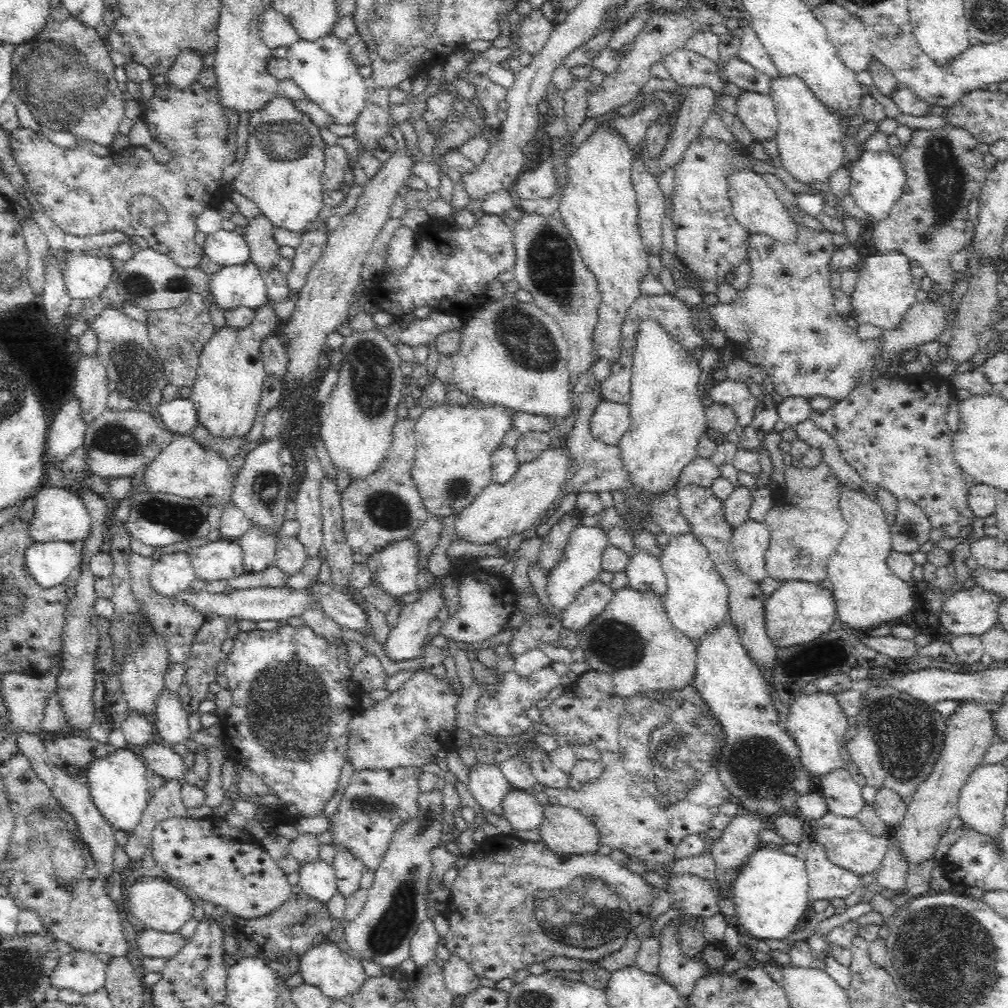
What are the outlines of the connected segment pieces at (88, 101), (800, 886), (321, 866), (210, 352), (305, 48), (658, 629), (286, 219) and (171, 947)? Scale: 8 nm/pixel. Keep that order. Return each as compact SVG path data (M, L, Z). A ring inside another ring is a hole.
M71 16L64 21L50 19L40 34L12 52L11 94L52 134L67 132L87 148L92 144L111 146L125 117L114 68L96 30L81 26Z
M763 844L752 853L752 856L737 870L736 879L730 884L731 895L735 909L736 924L746 935L758 940L784 940L795 931L804 910L807 909L809 879L805 860L799 860L795 855L786 854L777 846Z
M324 860L302 864L298 868L298 874L302 891L318 902L327 903L337 892L337 879L333 866Z
M266 302L257 309L257 314L249 325L237 329L228 324L216 327L201 348L190 400L197 409L200 425L208 428L212 434L239 437L250 432L267 376L260 346L264 338L275 333L278 320L272 305Z
M336 34L319 40L308 41L299 38L288 47L288 62L291 79L304 91L308 100L328 111L337 124L352 125L362 112L367 95L366 81L351 54L347 42Z
M630 586L616 590L613 592L612 600L609 600L609 603L604 607L604 610L601 613L598 613L591 621L588 621L588 624L585 624L576 633L578 635L577 647L584 652L585 660L588 662L588 666L590 666L590 668L594 671L608 674L612 678L615 692L620 696L627 698L636 693L643 693L644 691L669 691L670 689L680 688L682 685L690 685L693 682L696 672L696 642L690 639L690 637L684 635L684 633L680 632L680 629L677 629L672 624L672 621L668 618L665 608L663 607L662 595L650 591L640 592Z
M278 93L262 108L251 112L250 120L246 125L249 132L247 152L241 162L240 174L232 180L231 189L254 201L260 212L264 213L276 228L304 233L306 228L312 227L318 212L324 207L321 176L324 172L324 152L327 144L324 143L320 135L320 127L314 123L312 117L296 111L294 100Z
M146 929L137 934L138 952L146 958L170 959L176 956L182 947L187 944L182 934L169 934L157 932L153 929Z

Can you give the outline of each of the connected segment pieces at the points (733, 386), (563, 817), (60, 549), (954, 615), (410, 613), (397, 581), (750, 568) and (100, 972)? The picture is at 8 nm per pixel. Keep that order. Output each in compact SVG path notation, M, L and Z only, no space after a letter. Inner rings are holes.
M726 379L709 387L709 402L720 402L732 409L740 427L748 427L755 420L757 399L746 385Z
M544 805L538 829L541 839L556 854L595 853L600 845L588 817L568 805Z
M35 542L34 544L32 544L32 546L29 546L25 550L25 565L28 574L33 579L33 582L35 582L37 586L41 588L41 590L48 591L52 588L56 588L56 586L60 586L60 584L63 584L64 580L66 580L68 576L76 575L76 570L81 567L81 563L82 554L76 553L76 550L74 550L73 543L70 542Z
M979 586L951 594L942 605L939 619L946 632L980 636L997 624L997 604L1002 597Z
M440 584L419 591L418 600L402 608L399 620L390 629L384 642L384 652L392 662L406 662L415 659L422 650L428 636L428 626L444 606Z
M414 537L391 542L376 558L378 566L372 578L382 591L400 597L419 590L420 545Z
M749 519L736 528L732 536L738 568L755 583L768 577L765 556L770 548L771 533L764 523Z
M69 952L60 956L51 976L51 986L73 990L82 997L91 996L105 988L106 967L94 953Z

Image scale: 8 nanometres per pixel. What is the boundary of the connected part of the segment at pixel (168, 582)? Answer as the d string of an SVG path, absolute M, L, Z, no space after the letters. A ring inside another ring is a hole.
M187 551L161 555L149 572L149 585L160 597L182 594L194 582L195 572Z

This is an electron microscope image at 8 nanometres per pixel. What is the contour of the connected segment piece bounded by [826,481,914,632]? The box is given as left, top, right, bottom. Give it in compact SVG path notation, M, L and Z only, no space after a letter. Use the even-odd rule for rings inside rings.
M844 481L836 482L839 494L839 509L848 528L844 538L836 547L827 562L827 578L833 584L833 599L837 604L838 620L844 626L850 626L854 630L864 630L864 632L884 625L886 622L898 619L904 615L911 615L914 608L914 597L908 583L900 580L891 570L887 563L888 555L893 551L891 547L890 526L886 524L884 510L874 496L870 496L862 486L850 487Z

